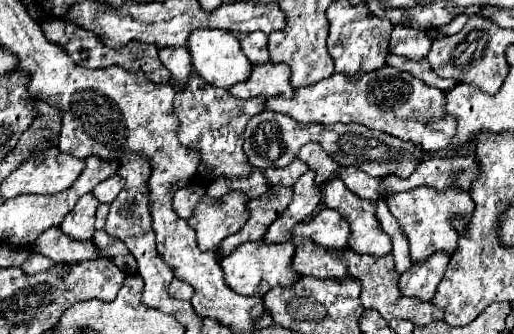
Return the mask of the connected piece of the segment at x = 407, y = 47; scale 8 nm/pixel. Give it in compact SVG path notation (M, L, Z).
M395 27L391 33L389 49L395 55L405 55L409 59L423 59L431 47L427 33L415 27Z

